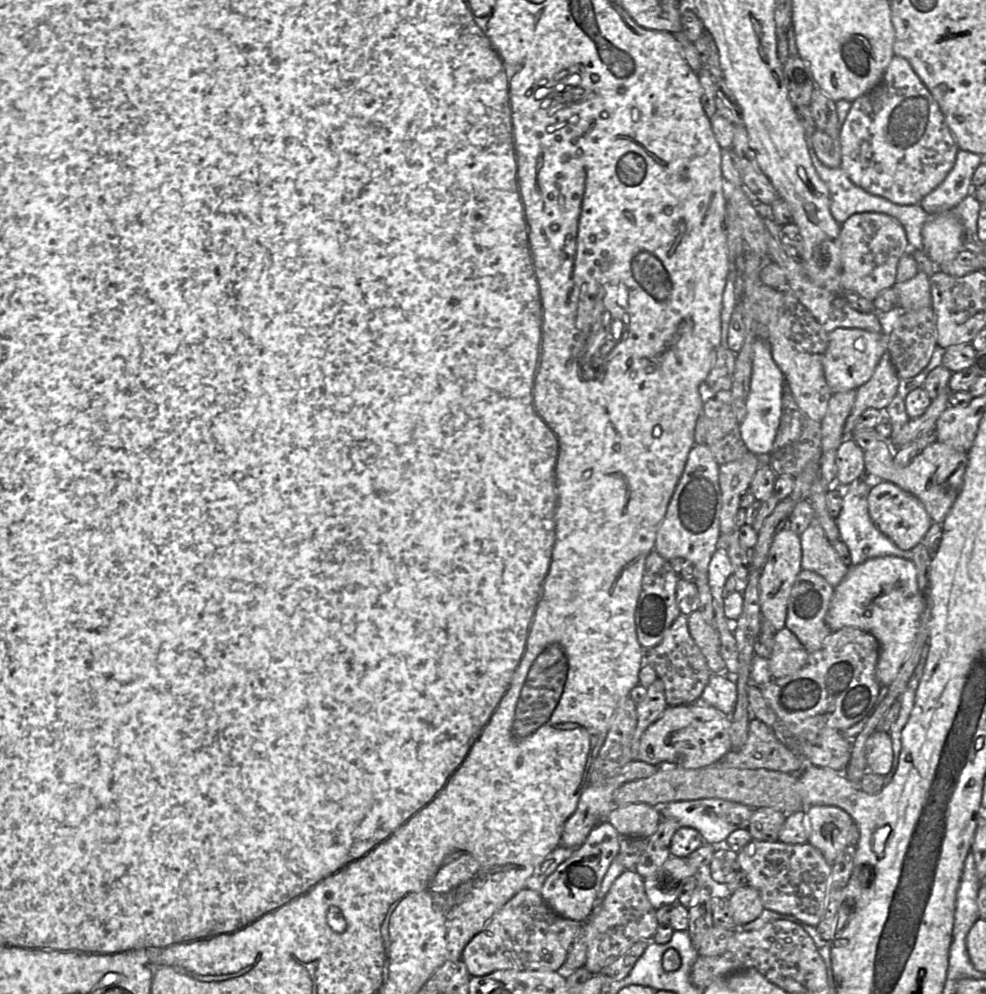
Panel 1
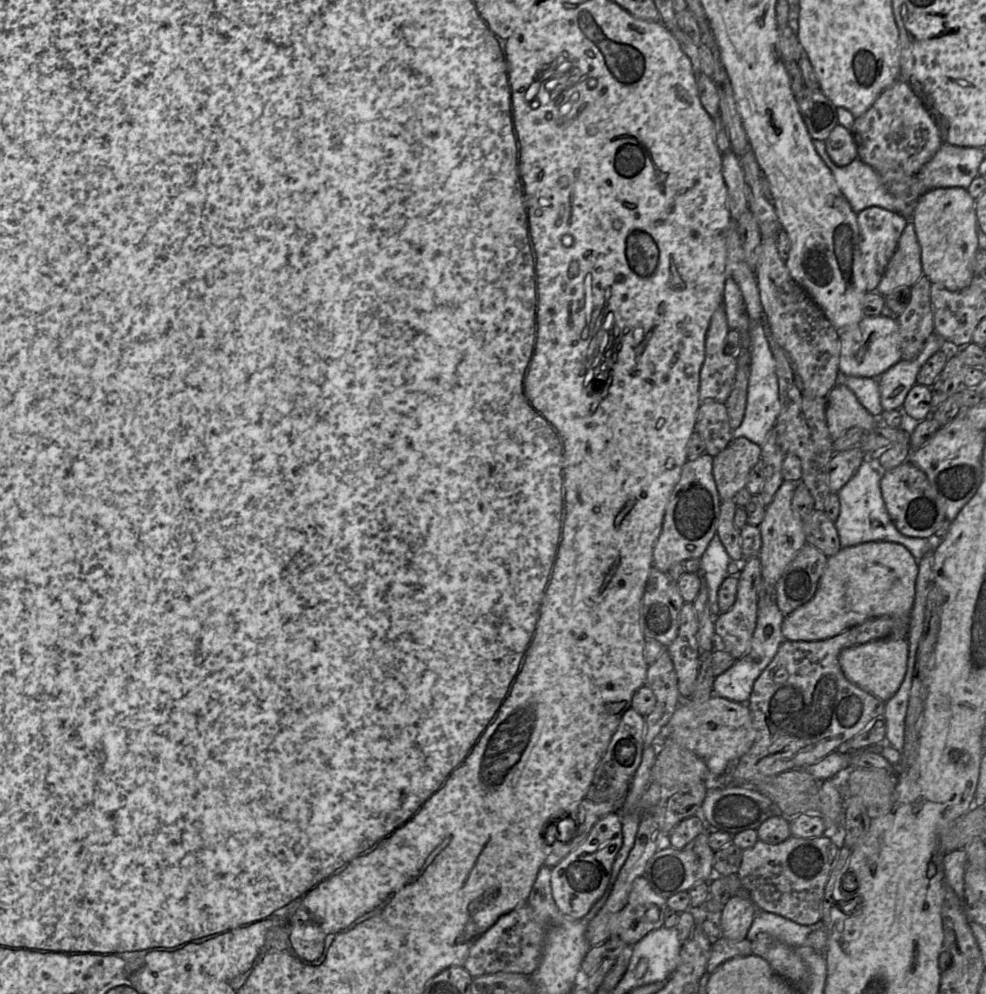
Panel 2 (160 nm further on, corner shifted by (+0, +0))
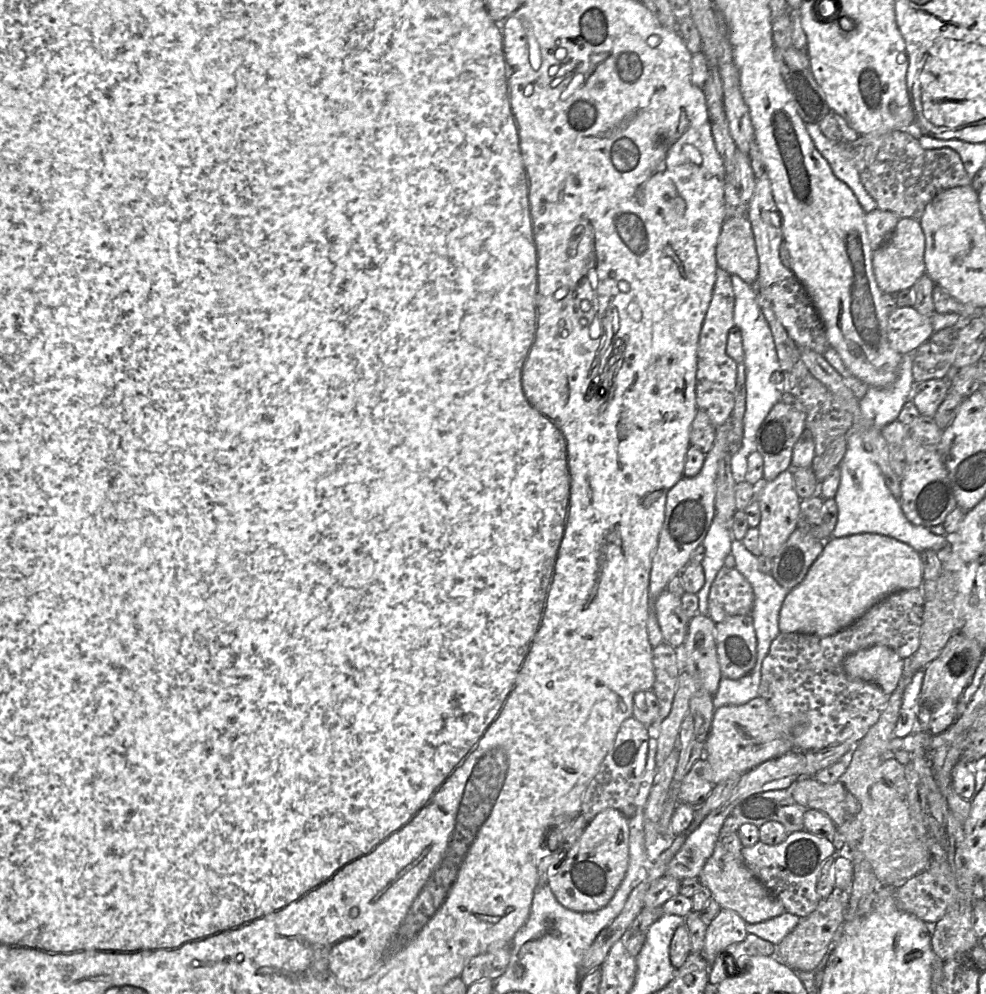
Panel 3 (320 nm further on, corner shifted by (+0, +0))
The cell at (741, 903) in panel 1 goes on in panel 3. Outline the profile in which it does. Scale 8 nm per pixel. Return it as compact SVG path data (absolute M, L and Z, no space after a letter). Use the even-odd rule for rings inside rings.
M721 909L708 924L702 955L709 967L717 955L736 943L742 942L746 935L746 922L734 910Z

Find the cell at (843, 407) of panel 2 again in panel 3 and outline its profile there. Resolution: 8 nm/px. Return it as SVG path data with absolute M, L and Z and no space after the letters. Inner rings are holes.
M894 421L883 427L881 435L891 448L901 448L906 456L906 469L900 480L900 508L909 522L929 528L942 524L946 516L957 506L947 470L936 449L927 449L916 442L909 433L909 426Z

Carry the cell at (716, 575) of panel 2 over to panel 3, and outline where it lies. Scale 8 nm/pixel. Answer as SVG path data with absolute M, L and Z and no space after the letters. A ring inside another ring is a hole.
M715 514L708 533L702 542L705 548L705 556L701 565L704 570L705 583L697 593L699 614L709 616L708 597L710 588L716 575L724 566L725 558L731 553L733 540L730 527Z

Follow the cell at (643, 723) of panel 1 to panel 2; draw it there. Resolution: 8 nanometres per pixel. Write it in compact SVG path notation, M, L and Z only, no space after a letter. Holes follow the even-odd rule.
M664 647L658 659L648 667L646 675L646 685L653 691L656 697L656 704L653 711L645 717L644 748L658 741L662 728L669 722L682 699L678 690L678 679L673 661L666 650L667 647Z

